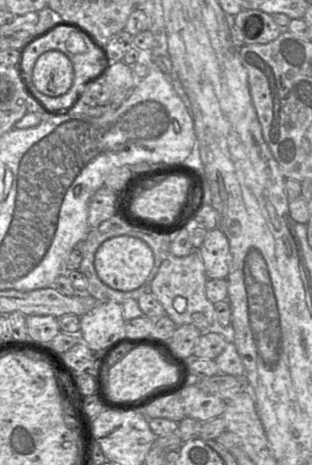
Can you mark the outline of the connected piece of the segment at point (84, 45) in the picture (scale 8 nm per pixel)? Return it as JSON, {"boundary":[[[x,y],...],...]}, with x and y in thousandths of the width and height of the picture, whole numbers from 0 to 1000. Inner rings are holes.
{"boundary":[[[176,60],[119,80],[99,95],[67,108],[67,133],[58,148],[67,157],[87,200],[125,219],[135,230],[151,237],[205,232],[228,239],[228,232],[244,224],[253,206],[266,198],[272,183],[314,168],[349,138],[353,133],[343,127],[333,105],[304,101],[279,80],[244,69],[218,69],[199,60]],[[151,110],[189,110],[208,116],[234,140],[234,181],[215,200],[186,209],[157,209],[128,200],[112,191],[103,178],[106,142],[119,125]]]}

